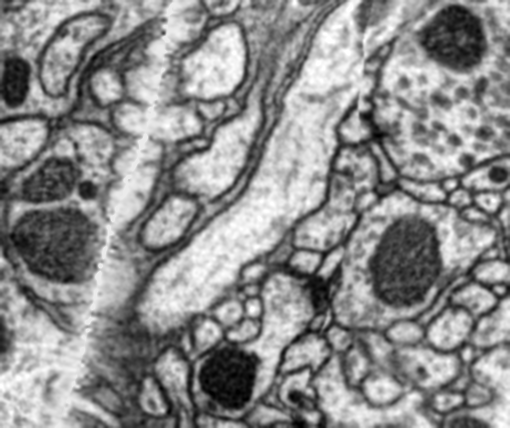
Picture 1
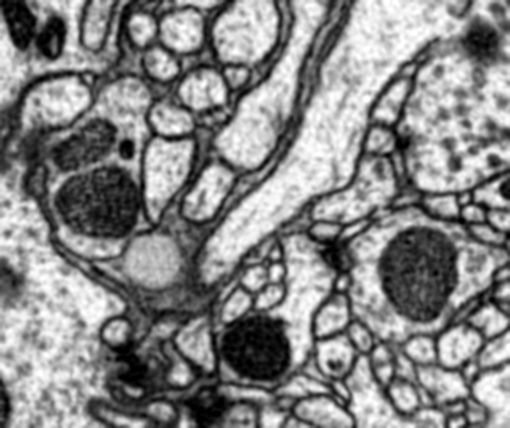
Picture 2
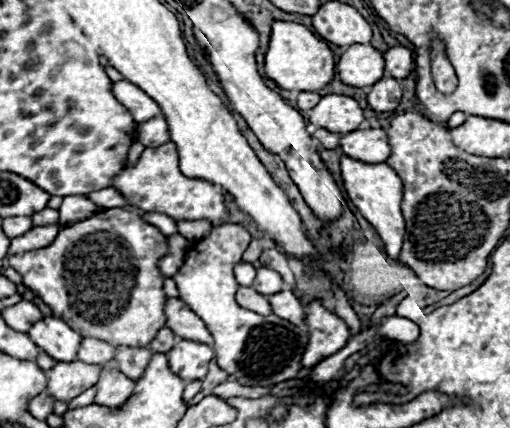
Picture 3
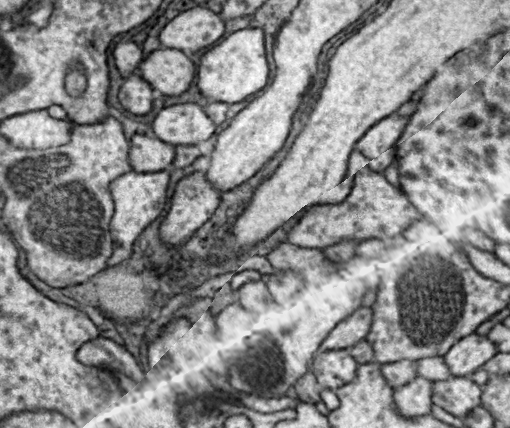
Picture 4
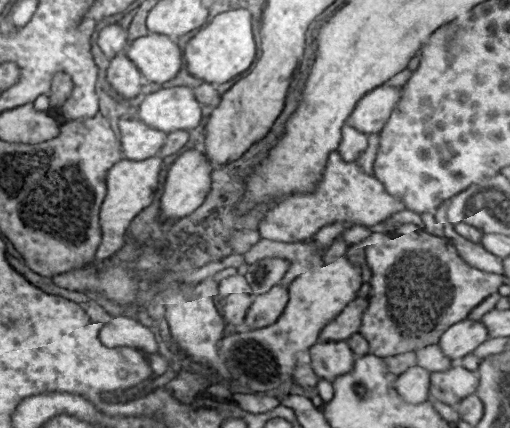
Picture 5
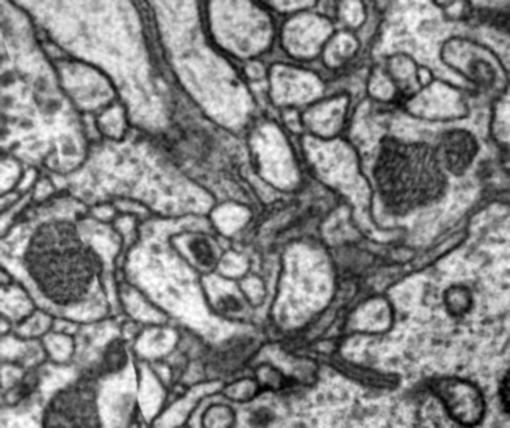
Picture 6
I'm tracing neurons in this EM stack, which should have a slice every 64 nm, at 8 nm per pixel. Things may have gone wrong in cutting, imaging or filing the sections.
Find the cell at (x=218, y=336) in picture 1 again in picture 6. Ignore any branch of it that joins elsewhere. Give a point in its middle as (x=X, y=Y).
(x=251, y=284)

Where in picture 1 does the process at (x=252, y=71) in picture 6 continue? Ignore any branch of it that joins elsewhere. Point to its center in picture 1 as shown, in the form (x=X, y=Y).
(x=210, y=111)

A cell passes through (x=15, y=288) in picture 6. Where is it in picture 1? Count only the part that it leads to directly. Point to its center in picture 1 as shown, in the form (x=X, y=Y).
(x=452, y=329)

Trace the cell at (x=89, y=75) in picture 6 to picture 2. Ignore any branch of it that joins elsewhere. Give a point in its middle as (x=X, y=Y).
(x=387, y=112)

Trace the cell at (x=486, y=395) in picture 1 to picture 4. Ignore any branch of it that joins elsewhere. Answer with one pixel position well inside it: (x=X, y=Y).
(x=480, y=421)

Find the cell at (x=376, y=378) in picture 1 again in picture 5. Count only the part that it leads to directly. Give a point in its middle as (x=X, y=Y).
(x=413, y=387)

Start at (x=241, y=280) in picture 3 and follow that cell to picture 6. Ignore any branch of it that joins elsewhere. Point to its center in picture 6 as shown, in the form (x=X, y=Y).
(x=201, y=252)

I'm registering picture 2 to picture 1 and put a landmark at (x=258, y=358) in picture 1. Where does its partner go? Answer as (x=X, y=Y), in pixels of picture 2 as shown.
(x=287, y=327)

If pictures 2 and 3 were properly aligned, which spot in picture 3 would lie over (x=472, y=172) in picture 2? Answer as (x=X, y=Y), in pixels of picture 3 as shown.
(x=51, y=177)

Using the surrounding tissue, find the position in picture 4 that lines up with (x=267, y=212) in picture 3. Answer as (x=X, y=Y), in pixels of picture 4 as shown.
(x=234, y=251)

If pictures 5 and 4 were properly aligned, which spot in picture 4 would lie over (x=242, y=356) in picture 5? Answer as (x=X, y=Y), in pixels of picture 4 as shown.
(x=251, y=354)

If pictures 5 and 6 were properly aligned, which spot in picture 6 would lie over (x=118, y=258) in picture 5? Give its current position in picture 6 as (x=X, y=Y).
(x=350, y=236)

